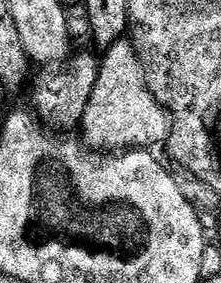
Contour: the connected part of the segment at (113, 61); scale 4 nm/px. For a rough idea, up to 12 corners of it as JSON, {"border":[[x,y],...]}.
{"border":[[128,38],[104,48],[79,124],[93,153],[168,140]]}

